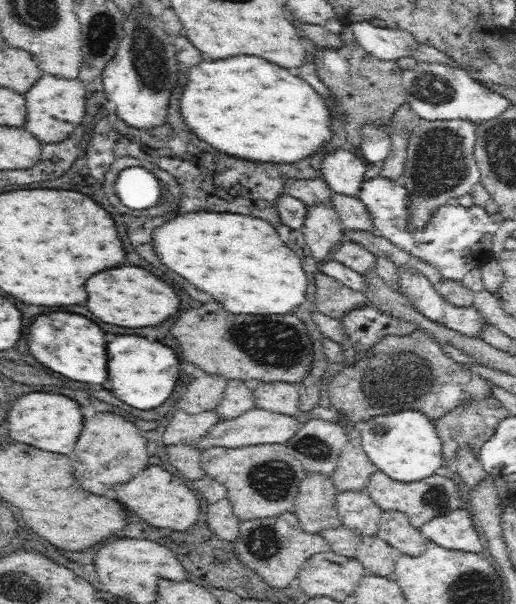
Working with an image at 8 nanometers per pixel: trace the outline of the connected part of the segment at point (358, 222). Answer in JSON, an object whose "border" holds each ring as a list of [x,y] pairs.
{"border":[[[333,193],[330,200],[345,229],[371,230],[375,233],[368,209],[357,196]]]}

